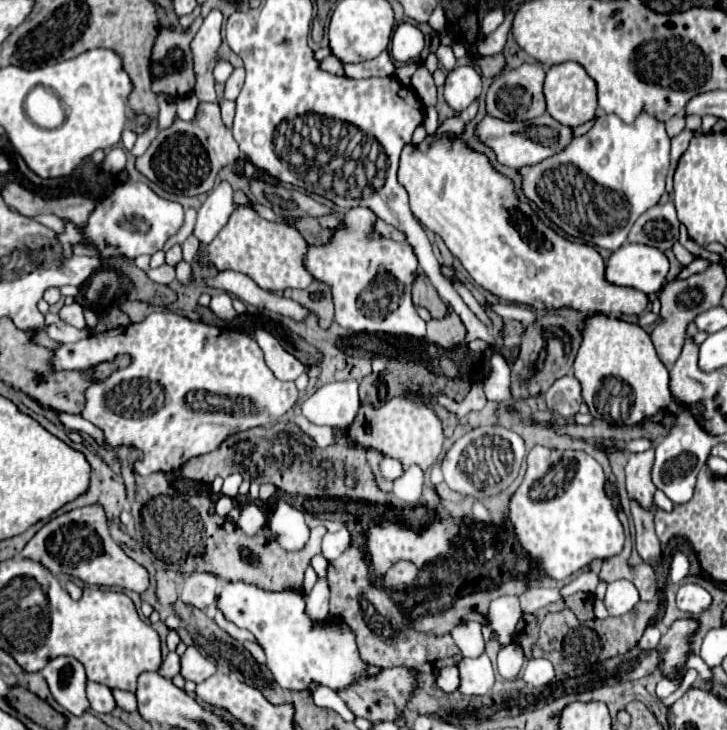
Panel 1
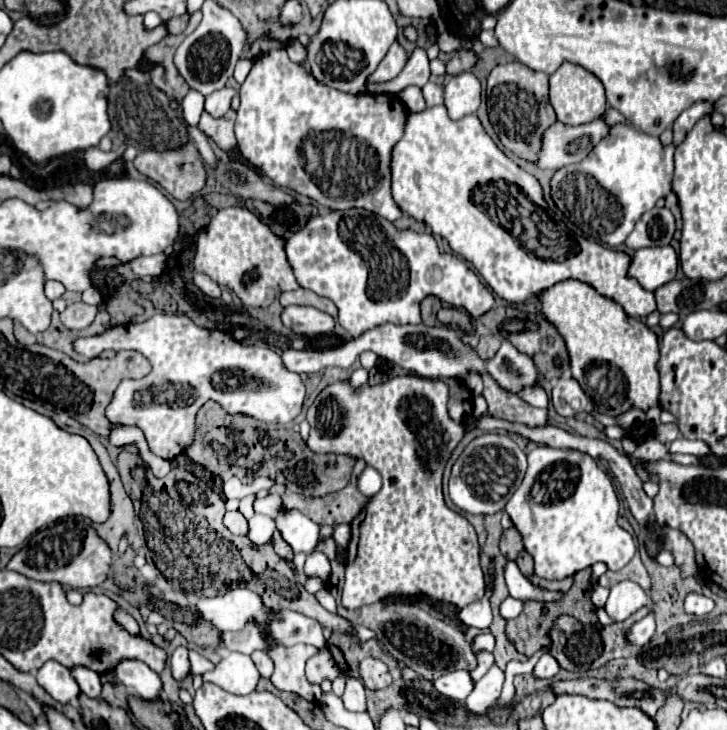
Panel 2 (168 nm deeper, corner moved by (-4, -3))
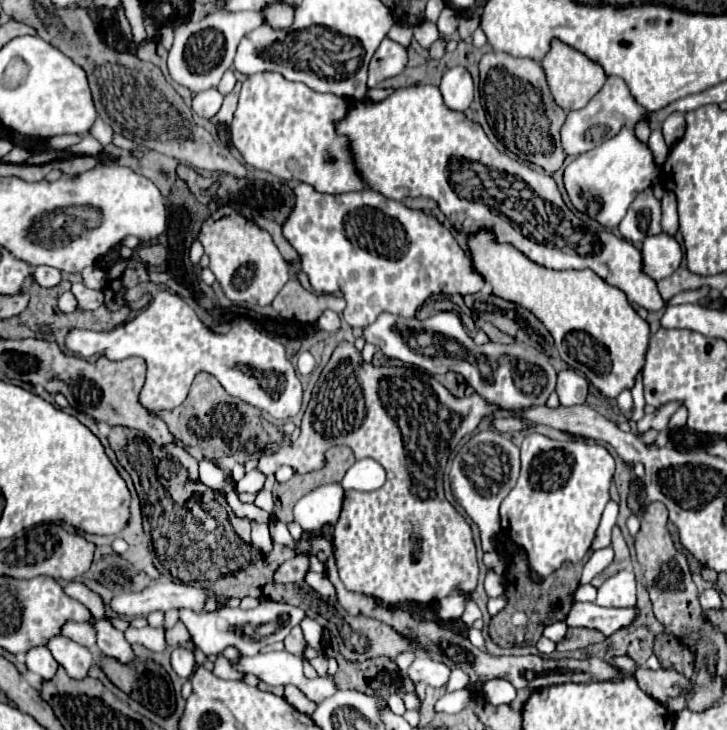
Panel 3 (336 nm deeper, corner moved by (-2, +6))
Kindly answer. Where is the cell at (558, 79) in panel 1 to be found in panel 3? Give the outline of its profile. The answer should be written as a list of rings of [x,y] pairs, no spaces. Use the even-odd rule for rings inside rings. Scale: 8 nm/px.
[[[552,39],[550,51],[542,59],[542,69],[546,73],[548,87],[550,87],[550,93],[552,93],[554,101],[564,111],[582,109],[602,89],[602,85],[606,83],[606,73],[596,61],[588,59],[584,53],[580,53],[574,47],[562,43],[560,39]]]

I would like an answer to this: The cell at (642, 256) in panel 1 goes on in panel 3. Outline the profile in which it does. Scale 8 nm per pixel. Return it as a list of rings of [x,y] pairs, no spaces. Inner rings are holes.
[[[658,233],[650,239],[644,239],[642,255],[644,271],[654,281],[670,277],[682,263],[682,249],[678,241],[666,233]]]

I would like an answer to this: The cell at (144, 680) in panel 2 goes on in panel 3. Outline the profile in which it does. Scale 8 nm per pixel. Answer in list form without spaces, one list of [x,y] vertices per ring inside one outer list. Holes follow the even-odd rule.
[[[90,617],[88,623],[96,629],[96,641],[100,647],[100,653],[110,655],[114,659],[122,659],[122,663],[130,663],[130,659],[134,659],[134,653],[130,649],[130,643],[124,639],[124,633],[118,631],[110,619],[96,619]]]

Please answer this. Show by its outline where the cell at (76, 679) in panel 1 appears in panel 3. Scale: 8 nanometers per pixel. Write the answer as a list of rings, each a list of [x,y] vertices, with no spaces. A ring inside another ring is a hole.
[[[32,647],[26,651],[26,667],[42,679],[52,679],[54,671],[58,669],[58,663],[46,647]]]

